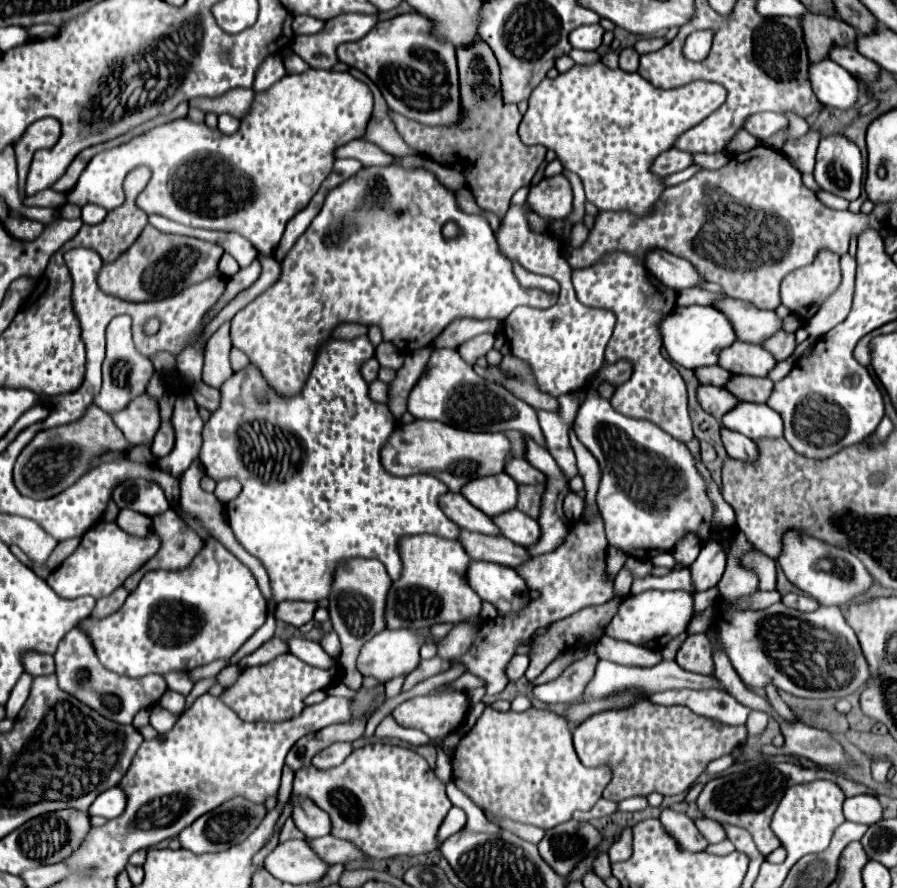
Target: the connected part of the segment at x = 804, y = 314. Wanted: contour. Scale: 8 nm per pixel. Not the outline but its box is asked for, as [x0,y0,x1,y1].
[780,251,840,321]

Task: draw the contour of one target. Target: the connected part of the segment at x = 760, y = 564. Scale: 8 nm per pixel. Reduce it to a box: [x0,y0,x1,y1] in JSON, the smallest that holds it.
[744,551,776,591]

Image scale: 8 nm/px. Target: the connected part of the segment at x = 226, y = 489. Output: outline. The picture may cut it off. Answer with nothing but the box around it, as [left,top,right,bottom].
[216,477,242,503]

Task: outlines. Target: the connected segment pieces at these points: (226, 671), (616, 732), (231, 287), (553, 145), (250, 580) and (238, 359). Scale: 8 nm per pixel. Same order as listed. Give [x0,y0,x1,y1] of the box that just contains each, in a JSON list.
[[216,665,240,687],[572,699,748,803],[218,259,262,309],[518,63,726,217],[80,539,266,677],[230,349,250,371]]

